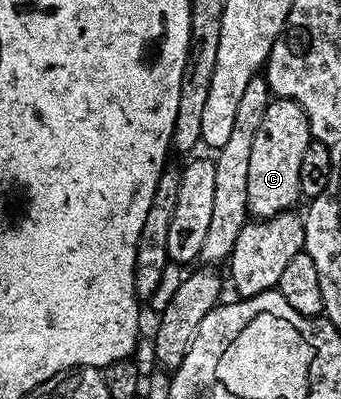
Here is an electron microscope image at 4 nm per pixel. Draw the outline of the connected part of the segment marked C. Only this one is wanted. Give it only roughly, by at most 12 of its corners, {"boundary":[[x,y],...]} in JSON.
{"boundary":[[273,98],[254,134],[248,211],[277,216],[301,199],[308,115]]}

